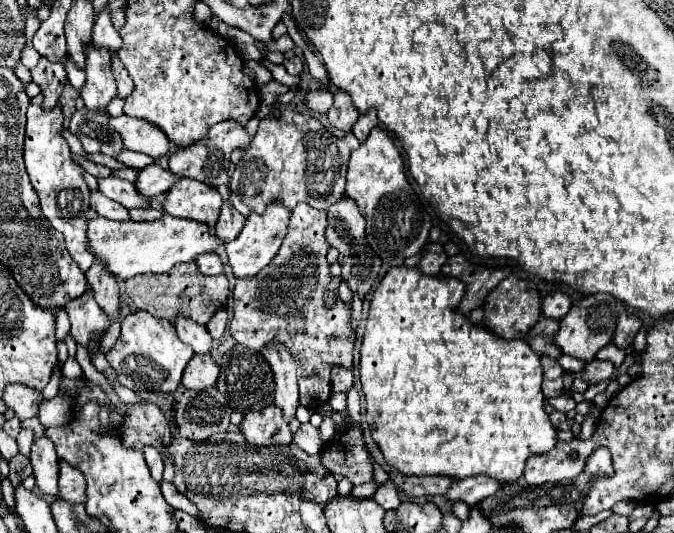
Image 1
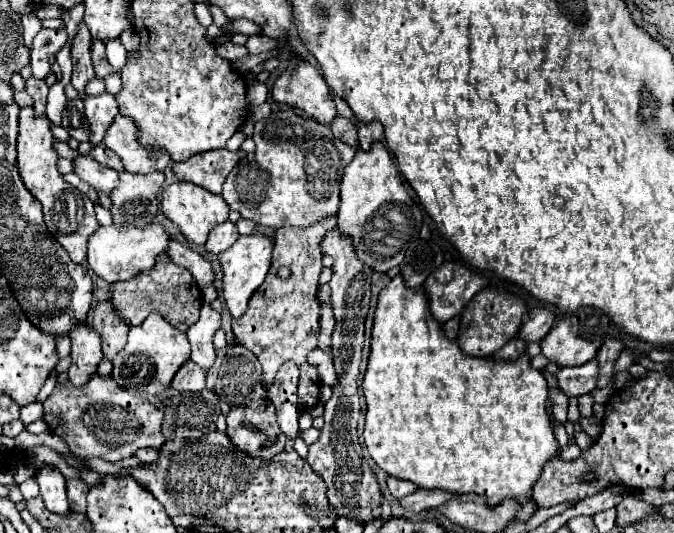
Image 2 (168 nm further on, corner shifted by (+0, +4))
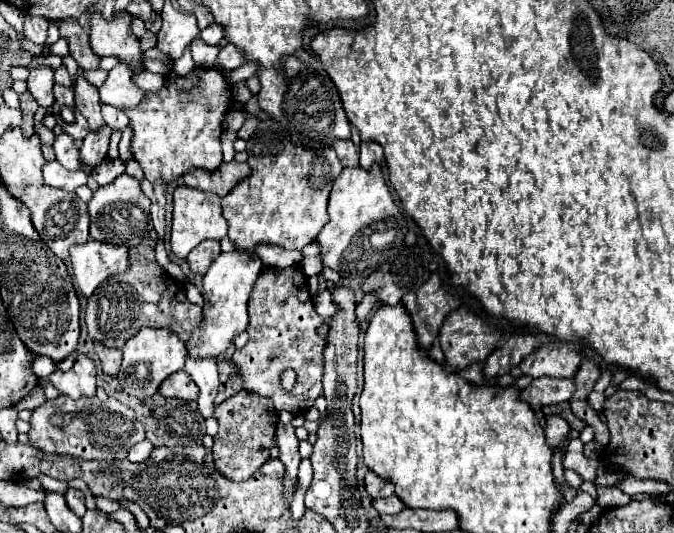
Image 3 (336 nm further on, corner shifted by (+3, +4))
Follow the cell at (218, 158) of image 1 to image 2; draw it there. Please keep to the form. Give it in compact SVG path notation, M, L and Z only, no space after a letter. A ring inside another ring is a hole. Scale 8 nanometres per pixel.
M218 149L218 151L194 155L192 159L186 159L184 163L176 163L172 169L180 181L200 185L208 189L210 193L220 193L228 173L244 157L246 157L244 151L230 153L226 149Z

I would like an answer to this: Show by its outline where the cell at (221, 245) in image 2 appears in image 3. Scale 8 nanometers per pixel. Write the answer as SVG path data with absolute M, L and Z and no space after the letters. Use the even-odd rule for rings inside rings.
M205 239L205 243L199 243L189 255L189 267L195 273L205 273L209 269L209 265L217 259L217 255L221 253L221 243L217 239Z

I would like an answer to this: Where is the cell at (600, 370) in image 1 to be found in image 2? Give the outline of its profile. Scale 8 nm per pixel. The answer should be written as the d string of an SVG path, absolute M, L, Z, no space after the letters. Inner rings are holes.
M596 359L580 365L580 367L562 367L554 373L558 379L558 389L568 397L580 397L584 393L594 391L598 379L598 363Z

